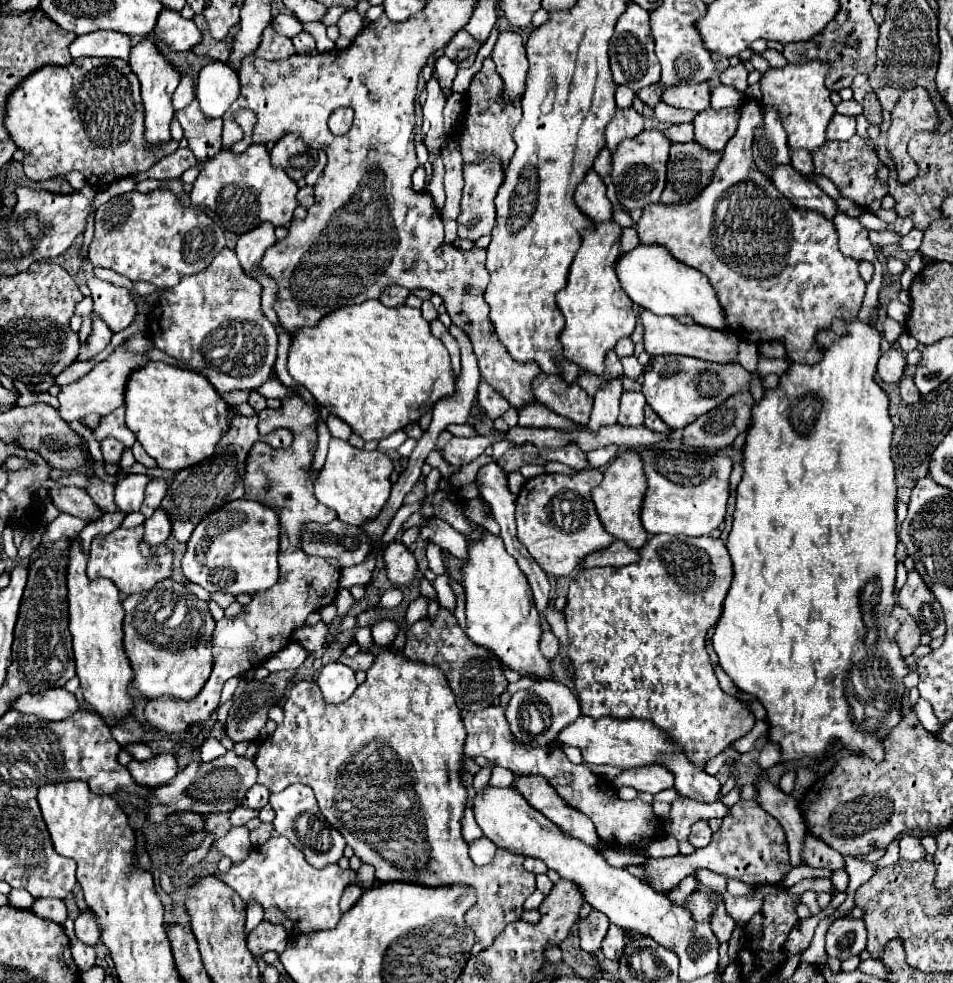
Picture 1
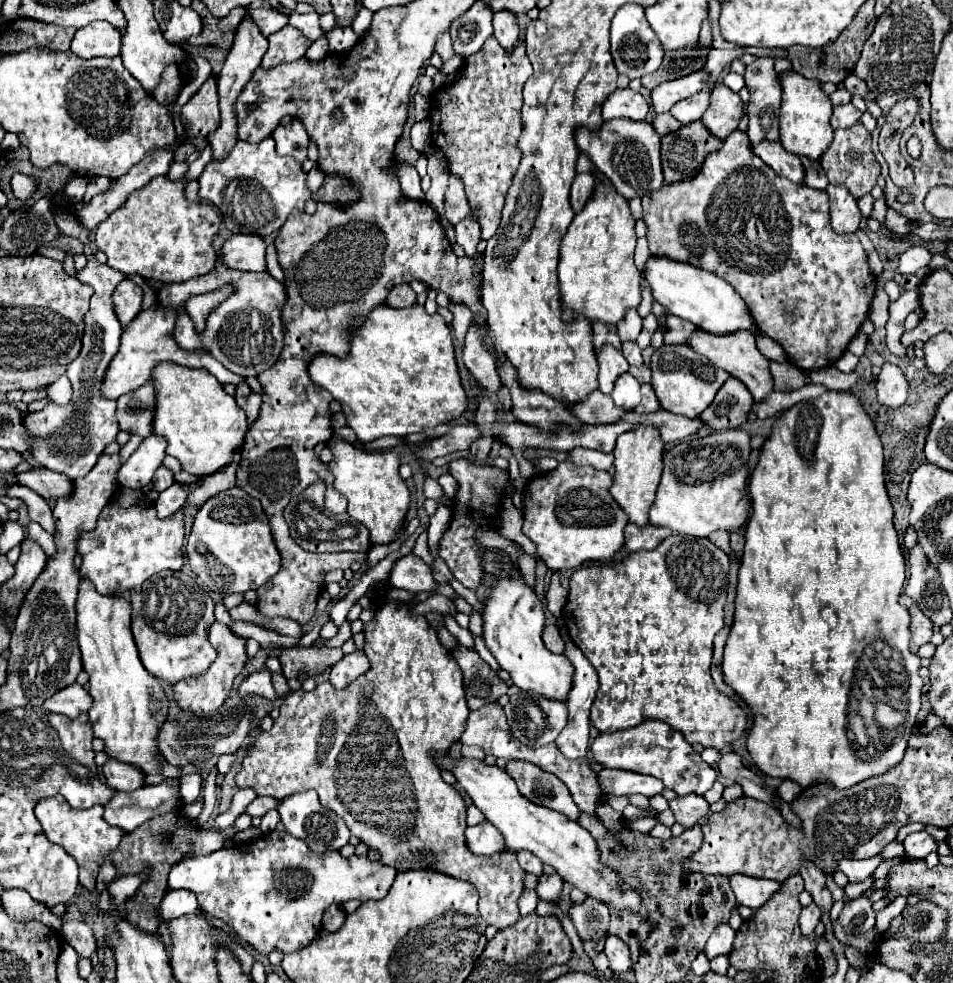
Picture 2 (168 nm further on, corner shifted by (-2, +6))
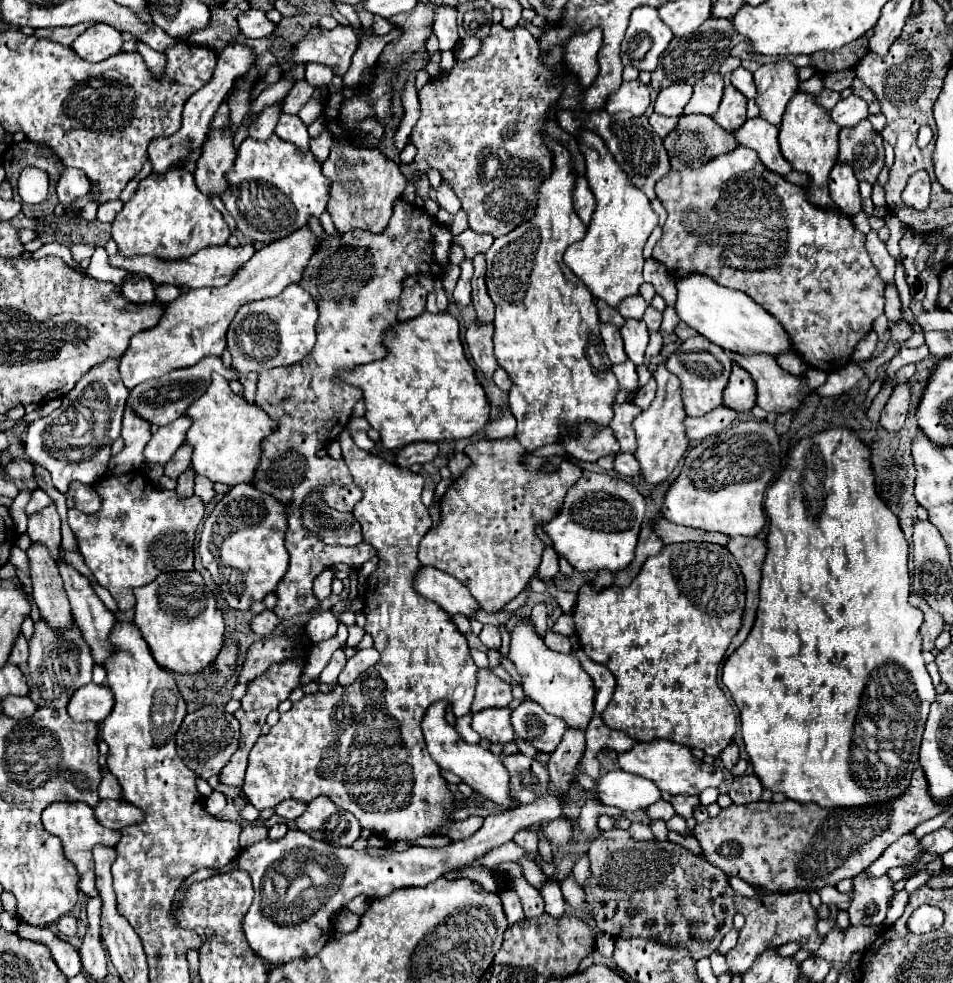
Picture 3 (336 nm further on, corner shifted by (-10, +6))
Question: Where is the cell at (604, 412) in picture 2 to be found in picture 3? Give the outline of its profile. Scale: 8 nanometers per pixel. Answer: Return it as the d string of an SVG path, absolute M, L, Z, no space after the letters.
M614 404L614 418L610 422L610 428L614 430L614 436L620 442L622 452L634 452L636 450L636 434L632 428L632 420L640 414L642 410L636 404Z

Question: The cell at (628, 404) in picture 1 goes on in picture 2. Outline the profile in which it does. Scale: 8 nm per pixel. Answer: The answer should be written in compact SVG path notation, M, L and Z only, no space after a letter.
M626 372L624 376L620 376L618 384L614 386L612 400L614 400L614 404L618 408L634 410L640 404L640 400L642 400L642 396L640 396L640 382Z

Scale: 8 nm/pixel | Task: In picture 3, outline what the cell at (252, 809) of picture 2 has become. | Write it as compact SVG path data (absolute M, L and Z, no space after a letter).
M290 798L290 800L284 800L282 804L278 804L274 810L276 810L276 814L284 816L286 820L296 820L298 816L304 814L304 810L306 810L306 802Z

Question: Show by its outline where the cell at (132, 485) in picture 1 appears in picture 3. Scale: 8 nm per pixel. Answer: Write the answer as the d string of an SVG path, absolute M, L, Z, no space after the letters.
M182 414L174 422L158 428L158 432L152 436L152 440L146 446L146 452L144 452L146 460L166 464L172 458L172 454L180 448L180 444L184 442L190 426L192 426L192 420L186 414Z

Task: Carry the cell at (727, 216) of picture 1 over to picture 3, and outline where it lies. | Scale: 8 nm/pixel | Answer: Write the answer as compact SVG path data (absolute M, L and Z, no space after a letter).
M738 146L734 152L728 152L726 156L716 156L714 160L710 160L708 164L704 164L702 168L694 170L694 168L686 168L686 170L670 170L666 176L662 176L656 184L656 196L662 202L662 206L668 212L668 220L662 226L662 238L658 240L658 244L654 246L654 260L658 260L660 264L666 266L666 270L674 276L674 278L684 278L688 274L704 274L710 276L714 282L724 284L726 288L732 290L740 290L744 294L748 294L752 300L758 300L758 304L770 312L772 316L776 316L782 326L786 328L786 332L790 334L792 346L794 350L804 358L804 362L812 368L824 370L824 372L834 372L844 368L850 358L852 352L858 344L858 340L862 336L866 336L872 330L872 322L874 318L878 318L880 314L884 314L884 280L880 278L878 270L874 268L866 248L864 248L864 240L866 236L856 230L850 222L850 218L838 210L820 210L814 204L810 204L806 200L806 190L800 186L794 186L786 180L782 180L782 176L768 172L760 160L754 156L754 152L750 152L750 148L742 148Z

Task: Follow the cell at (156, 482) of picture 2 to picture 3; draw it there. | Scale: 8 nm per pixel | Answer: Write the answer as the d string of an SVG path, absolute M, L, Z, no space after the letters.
M184 442L184 444L176 450L176 454L168 460L164 474L166 474L168 478L178 478L178 476L190 466L190 456L192 456L192 448L190 448L190 444Z

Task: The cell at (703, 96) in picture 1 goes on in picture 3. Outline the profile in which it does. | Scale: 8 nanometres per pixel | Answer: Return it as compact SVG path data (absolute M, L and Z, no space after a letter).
M674 84L672 88L664 88L654 102L654 112L666 116L680 116L686 102L690 100L690 92L690 84Z

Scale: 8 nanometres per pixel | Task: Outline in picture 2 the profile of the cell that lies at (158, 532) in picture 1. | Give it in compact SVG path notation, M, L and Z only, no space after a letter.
M174 482L168 490L164 490L160 496L158 496L158 500L154 502L154 506L156 506L156 516L160 518L160 520L166 520L166 518L170 518L172 514L176 514L182 506L184 506L184 502L186 502L186 490L182 490L182 484L178 484L178 482Z

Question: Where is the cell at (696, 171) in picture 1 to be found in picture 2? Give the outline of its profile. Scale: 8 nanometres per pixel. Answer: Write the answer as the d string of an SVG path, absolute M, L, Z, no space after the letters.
M700 120L662 136L664 182L674 184L694 178L702 170L704 158L718 148L722 148L722 142Z

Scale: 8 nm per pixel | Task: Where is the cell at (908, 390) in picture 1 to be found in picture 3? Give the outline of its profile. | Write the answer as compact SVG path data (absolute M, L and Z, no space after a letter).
M894 282L886 284L886 312L884 314L888 316L888 320L902 320L900 298L898 298L898 290Z

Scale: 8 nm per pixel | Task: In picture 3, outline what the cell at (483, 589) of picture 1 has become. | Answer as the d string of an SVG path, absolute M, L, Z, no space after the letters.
M522 622L514 628L510 640L510 660L514 662L518 674L522 676L522 688L536 704L540 704L548 714L558 716L568 728L586 730L594 716L594 684L590 676L582 670L576 656L564 656L560 652L550 652L544 640L534 632L530 622Z

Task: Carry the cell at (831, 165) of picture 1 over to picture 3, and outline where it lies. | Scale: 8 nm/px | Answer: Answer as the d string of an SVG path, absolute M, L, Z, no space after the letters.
M868 120L852 128L842 128L840 134L838 162L846 162L854 168L858 180L874 184L880 170L884 168L882 136L872 128Z

